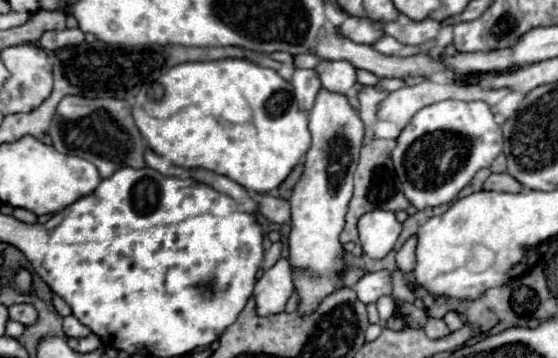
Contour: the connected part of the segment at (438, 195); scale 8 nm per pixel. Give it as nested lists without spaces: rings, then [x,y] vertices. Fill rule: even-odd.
[[[439,101],[423,107],[397,137],[391,153],[403,193],[415,209],[451,203],[473,175],[489,167],[503,149],[503,133],[483,101]]]

